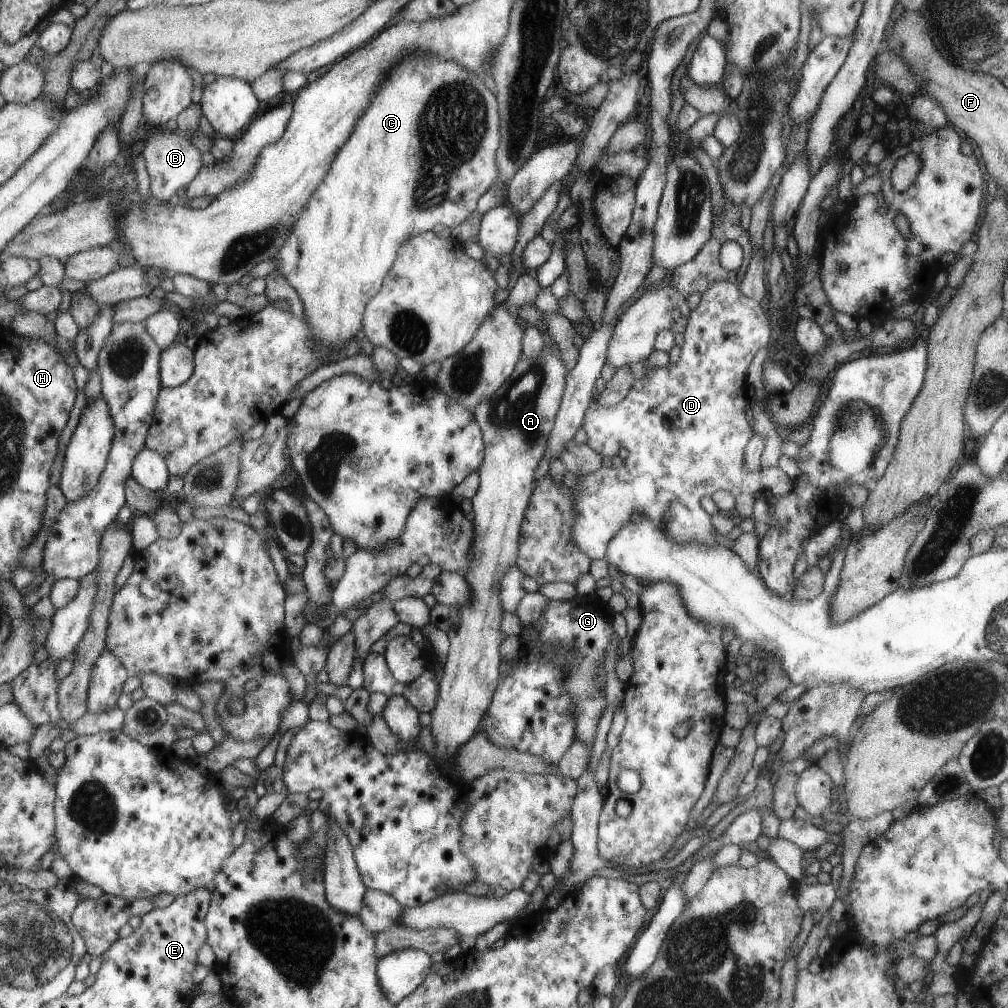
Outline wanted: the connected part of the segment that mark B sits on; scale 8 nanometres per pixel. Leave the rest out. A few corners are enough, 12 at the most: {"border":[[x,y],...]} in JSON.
{"border":[[148,129],[150,193],[169,204],[201,172],[203,152],[179,132]]}

